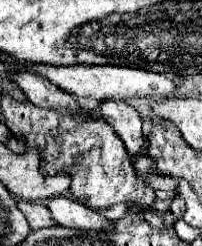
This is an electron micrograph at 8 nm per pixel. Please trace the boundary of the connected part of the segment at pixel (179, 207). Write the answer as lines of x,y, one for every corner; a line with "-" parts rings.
177,196
177,198
173,198
173,202
171,202
171,208
163,214
163,220
165,220
165,224
167,226
171,226
173,222
177,222
181,216
183,216
183,212
185,212
185,202

